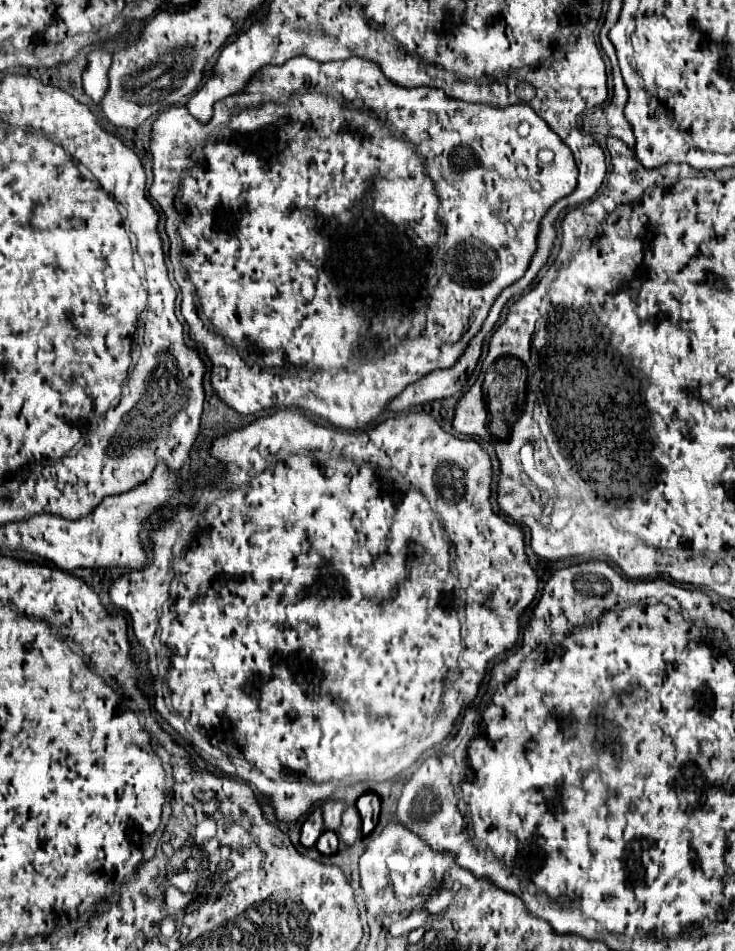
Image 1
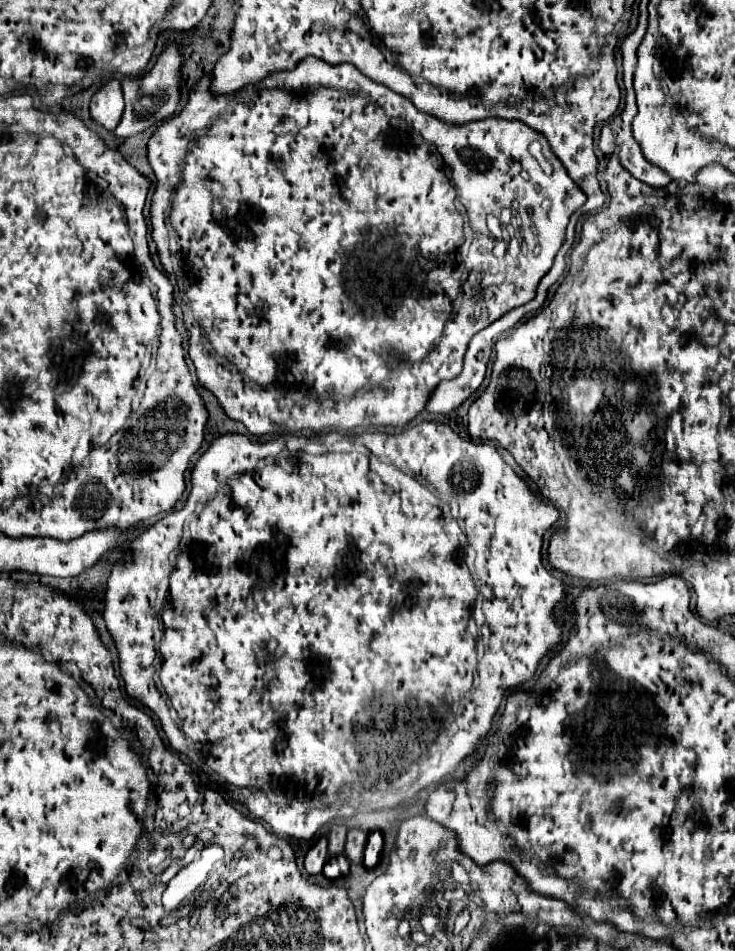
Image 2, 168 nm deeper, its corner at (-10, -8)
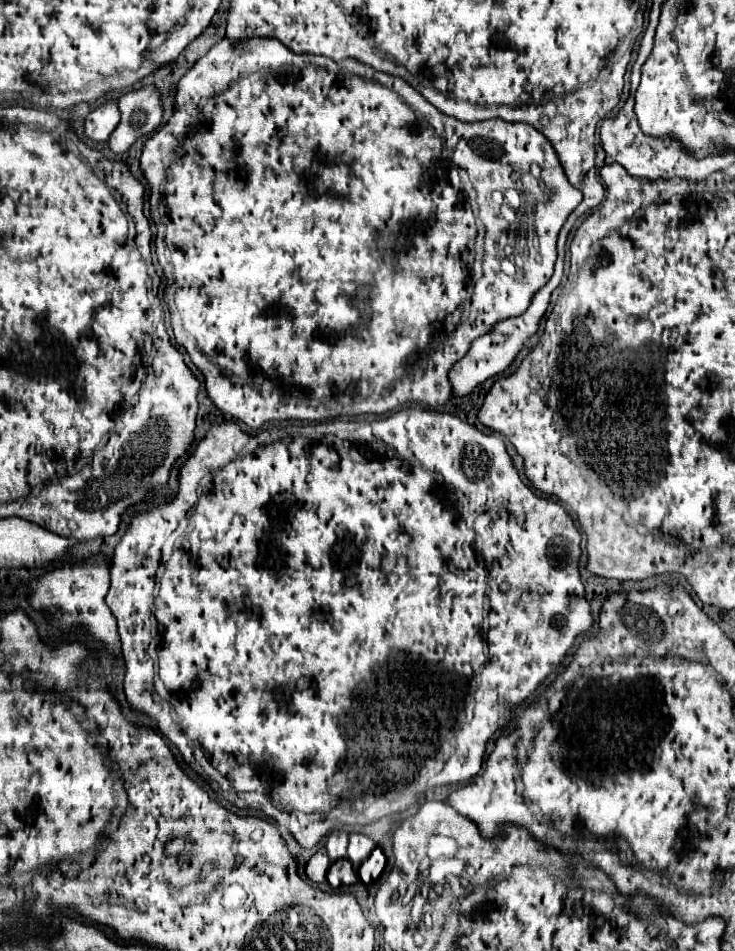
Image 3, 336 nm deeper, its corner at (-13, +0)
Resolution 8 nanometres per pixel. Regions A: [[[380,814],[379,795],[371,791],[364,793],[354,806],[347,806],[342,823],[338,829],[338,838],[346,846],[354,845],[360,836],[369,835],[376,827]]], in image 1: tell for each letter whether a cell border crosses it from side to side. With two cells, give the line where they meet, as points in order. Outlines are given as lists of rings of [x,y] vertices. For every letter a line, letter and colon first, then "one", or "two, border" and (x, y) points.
A: two, border (354, 806), (360, 817), (360, 831), (362, 834)

